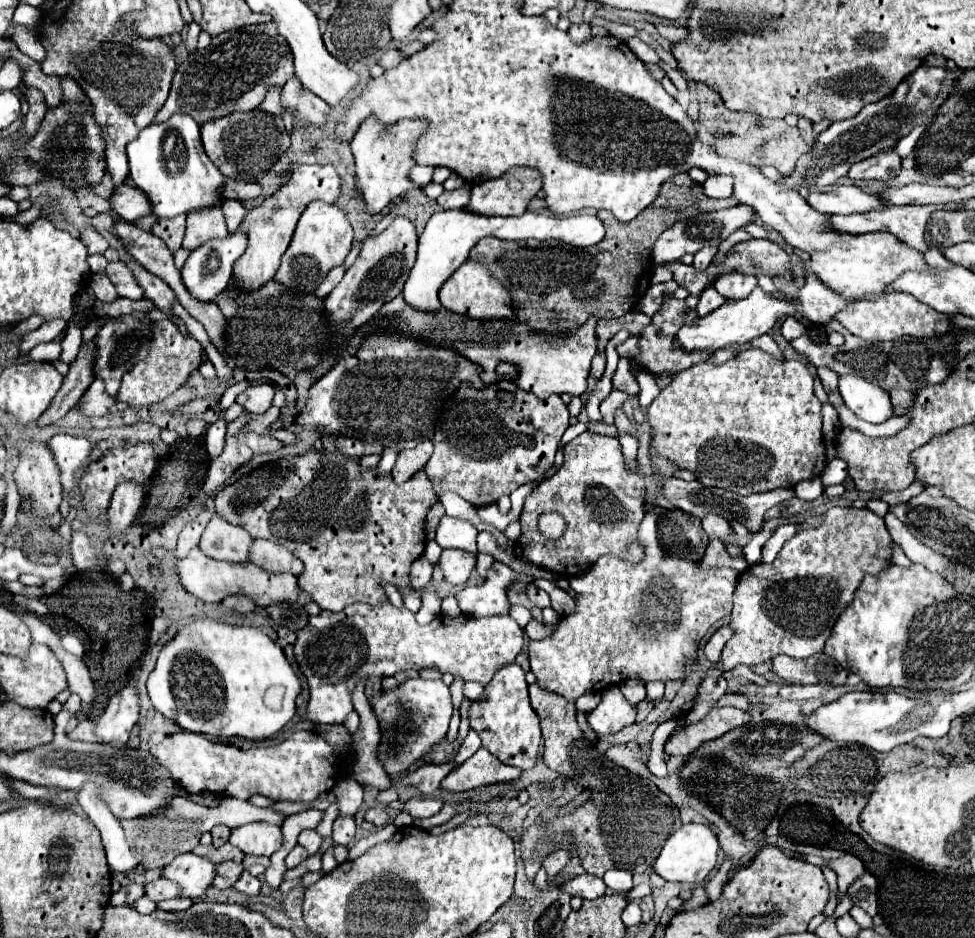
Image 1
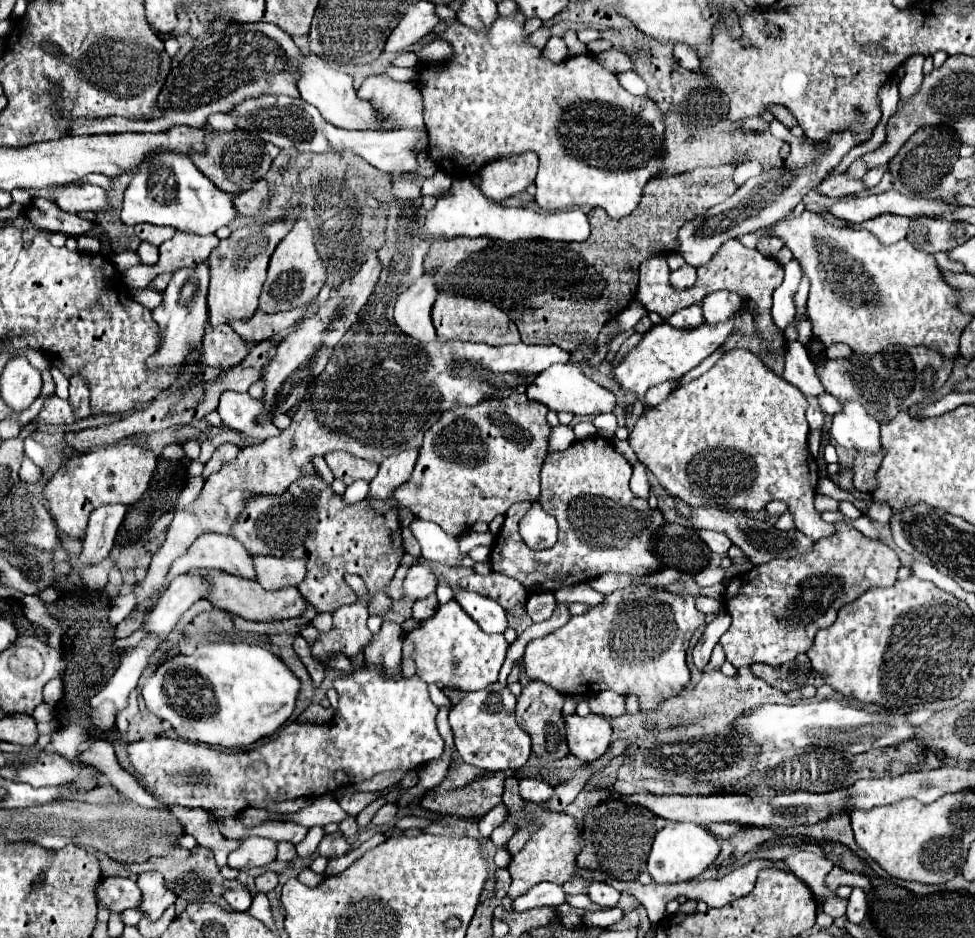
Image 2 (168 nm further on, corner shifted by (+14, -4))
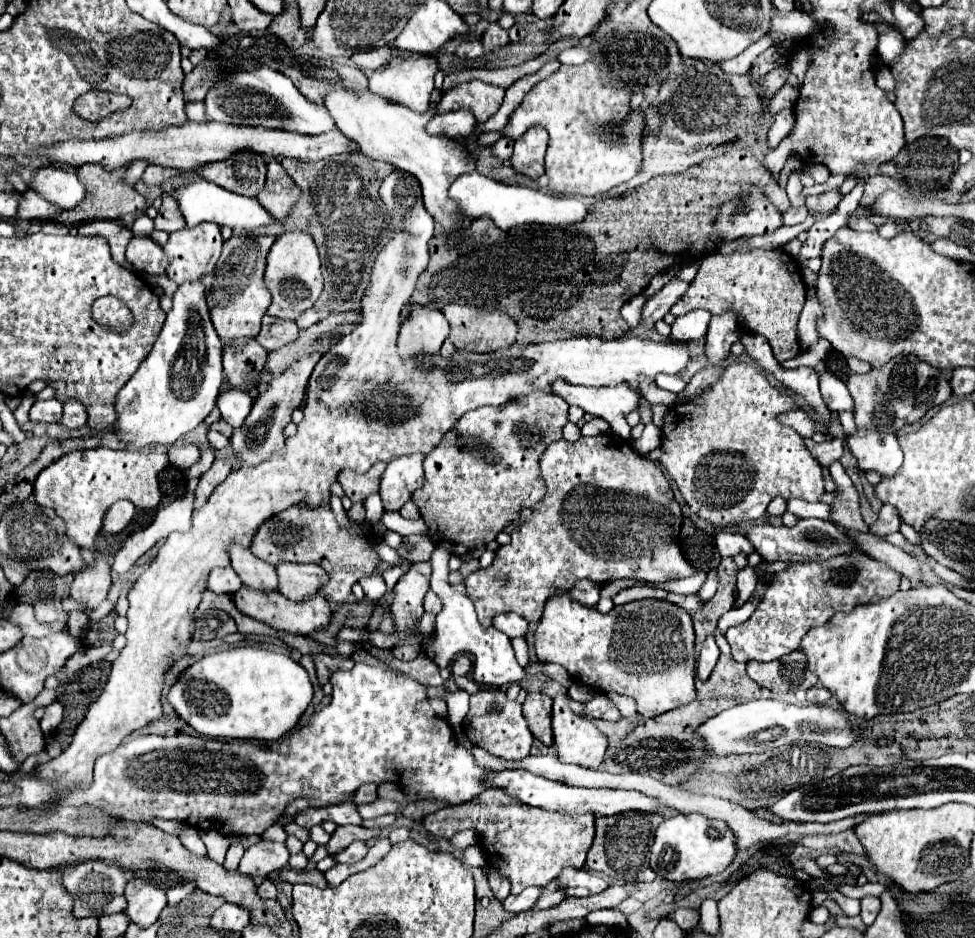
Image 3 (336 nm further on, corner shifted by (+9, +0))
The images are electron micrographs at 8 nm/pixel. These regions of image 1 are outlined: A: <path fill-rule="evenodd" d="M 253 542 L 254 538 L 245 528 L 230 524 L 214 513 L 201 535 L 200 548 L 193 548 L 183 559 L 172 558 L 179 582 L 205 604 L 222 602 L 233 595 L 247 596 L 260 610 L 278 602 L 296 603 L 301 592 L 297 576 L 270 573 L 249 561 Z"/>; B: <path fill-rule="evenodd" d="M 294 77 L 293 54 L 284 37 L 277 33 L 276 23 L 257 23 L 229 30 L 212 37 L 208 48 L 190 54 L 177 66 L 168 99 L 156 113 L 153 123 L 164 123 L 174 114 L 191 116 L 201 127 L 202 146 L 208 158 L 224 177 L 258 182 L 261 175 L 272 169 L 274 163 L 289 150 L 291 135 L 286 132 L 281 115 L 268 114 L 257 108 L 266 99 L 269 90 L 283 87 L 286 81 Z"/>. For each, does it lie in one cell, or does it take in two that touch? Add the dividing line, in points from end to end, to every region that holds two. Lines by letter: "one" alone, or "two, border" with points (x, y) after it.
A: two, border (199, 548), (208, 557), (232, 562), (248, 561)
B: two, border (256, 109), (234, 111), (210, 120), (201, 127)

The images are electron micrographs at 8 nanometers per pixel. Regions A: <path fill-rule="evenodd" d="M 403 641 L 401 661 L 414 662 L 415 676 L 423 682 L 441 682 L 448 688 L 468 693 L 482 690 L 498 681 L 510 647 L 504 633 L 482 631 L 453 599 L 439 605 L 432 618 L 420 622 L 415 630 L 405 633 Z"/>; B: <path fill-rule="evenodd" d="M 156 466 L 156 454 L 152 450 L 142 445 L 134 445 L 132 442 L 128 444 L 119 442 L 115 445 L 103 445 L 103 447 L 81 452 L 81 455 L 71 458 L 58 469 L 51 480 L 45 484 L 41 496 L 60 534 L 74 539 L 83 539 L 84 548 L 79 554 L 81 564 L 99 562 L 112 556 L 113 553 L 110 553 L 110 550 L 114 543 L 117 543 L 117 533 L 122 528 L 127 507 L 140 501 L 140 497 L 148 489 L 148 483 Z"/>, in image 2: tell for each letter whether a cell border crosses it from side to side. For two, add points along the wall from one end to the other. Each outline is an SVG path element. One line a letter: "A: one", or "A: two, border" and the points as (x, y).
A: one
B: two, border (126, 507), (119, 502), (104, 503), (96, 507), (87, 519), (84, 538)

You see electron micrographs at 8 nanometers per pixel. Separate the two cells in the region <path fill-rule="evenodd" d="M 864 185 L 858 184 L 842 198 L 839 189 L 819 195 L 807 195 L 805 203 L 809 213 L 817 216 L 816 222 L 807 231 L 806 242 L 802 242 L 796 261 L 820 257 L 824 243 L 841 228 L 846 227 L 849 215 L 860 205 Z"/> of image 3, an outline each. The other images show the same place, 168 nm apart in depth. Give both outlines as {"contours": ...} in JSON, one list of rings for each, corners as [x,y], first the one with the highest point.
{"contours":[[[[858,184],[840,200],[832,213],[817,216],[816,222],[807,231],[806,242],[802,242],[796,261],[803,263],[806,259],[820,257],[824,243],[847,226],[848,217],[860,205],[863,192],[864,185]]],[[[839,189],[831,190],[819,195],[807,195],[805,203],[809,213],[813,215],[823,215],[832,213],[837,205],[839,205],[840,200],[842,200],[842,194],[840,194]]]]}

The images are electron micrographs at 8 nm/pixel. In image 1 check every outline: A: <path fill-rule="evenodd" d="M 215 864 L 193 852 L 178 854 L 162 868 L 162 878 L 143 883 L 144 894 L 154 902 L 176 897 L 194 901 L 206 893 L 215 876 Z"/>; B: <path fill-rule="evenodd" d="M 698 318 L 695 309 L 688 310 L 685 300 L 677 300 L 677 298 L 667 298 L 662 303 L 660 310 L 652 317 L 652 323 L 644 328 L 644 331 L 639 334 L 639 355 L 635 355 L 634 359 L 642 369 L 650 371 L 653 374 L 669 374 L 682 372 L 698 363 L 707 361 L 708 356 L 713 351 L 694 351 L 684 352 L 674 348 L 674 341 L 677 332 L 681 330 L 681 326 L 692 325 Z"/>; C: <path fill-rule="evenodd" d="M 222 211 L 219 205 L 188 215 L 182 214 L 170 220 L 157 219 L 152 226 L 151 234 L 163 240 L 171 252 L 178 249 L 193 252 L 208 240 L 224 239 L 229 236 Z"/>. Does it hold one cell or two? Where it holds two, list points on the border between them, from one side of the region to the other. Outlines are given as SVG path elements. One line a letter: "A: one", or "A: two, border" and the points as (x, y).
A: two, border (162, 877), (171, 879), (177, 885), (179, 896)
B: one
C: two, border (187, 215), (184, 232), (181, 248)

